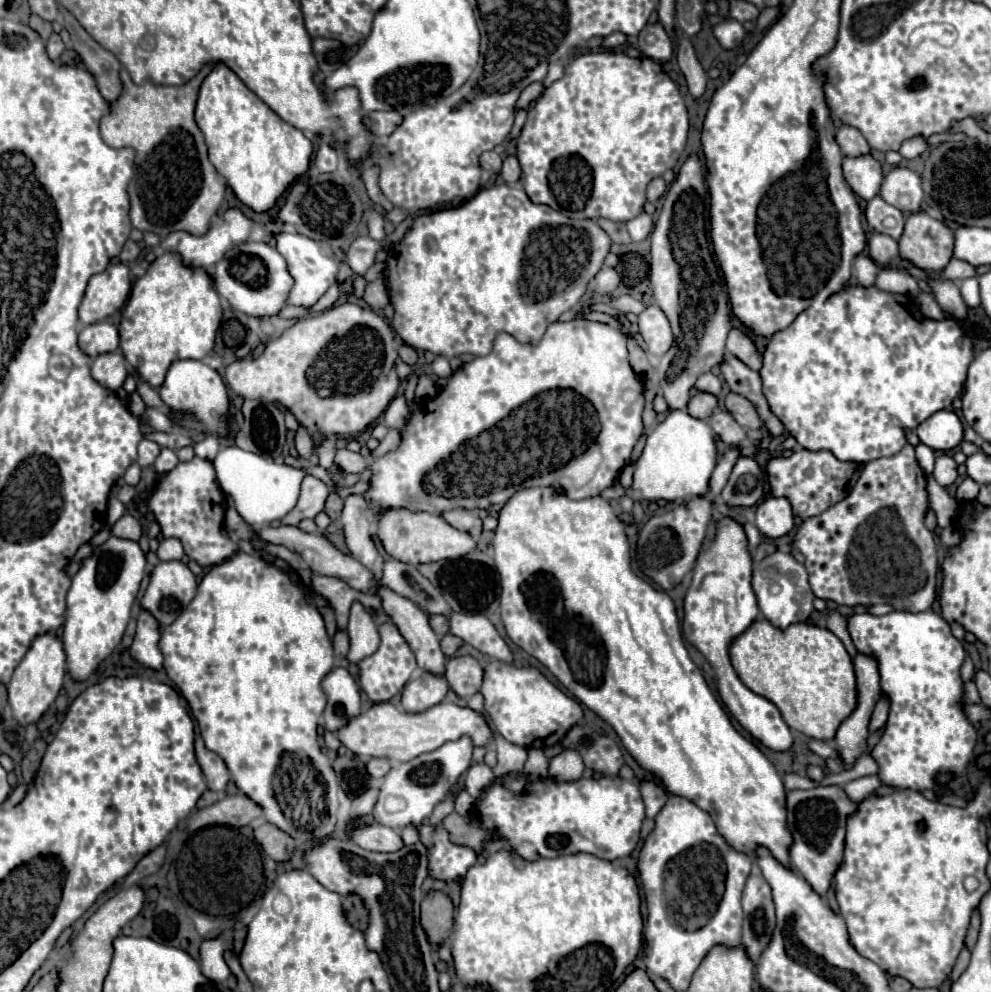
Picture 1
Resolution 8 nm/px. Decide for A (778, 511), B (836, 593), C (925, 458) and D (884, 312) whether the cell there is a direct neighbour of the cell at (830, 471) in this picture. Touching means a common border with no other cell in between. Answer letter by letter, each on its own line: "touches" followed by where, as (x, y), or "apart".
A: touches (787, 499)
B: touches (839, 500)
C: apart
D: touches (833, 455)

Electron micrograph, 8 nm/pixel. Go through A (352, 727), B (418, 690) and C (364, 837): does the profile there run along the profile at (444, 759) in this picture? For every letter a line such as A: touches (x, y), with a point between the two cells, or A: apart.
A: touches (442, 745)
B: apart
C: touches (386, 825)

